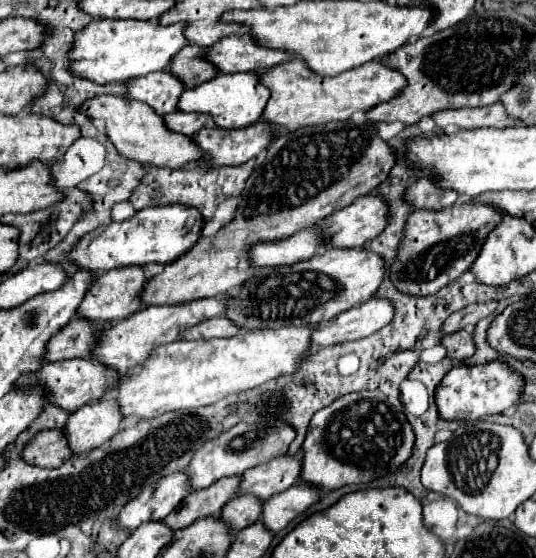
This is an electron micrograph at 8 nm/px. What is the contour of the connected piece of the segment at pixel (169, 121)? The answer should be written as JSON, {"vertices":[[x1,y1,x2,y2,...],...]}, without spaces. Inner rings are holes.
{"vertices":[[170,112,168,116,164,116,166,128,184,136,194,136,200,128,206,126,206,122,208,122,208,116,196,116,186,112]]}

